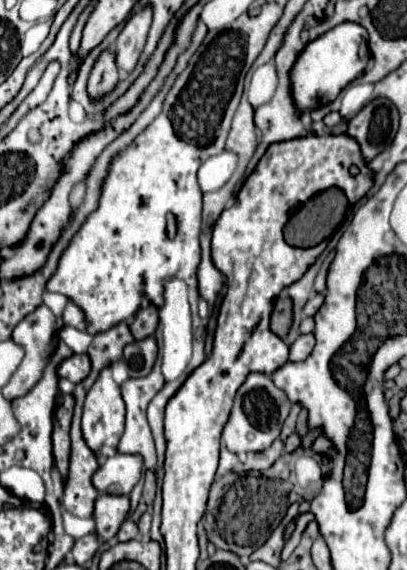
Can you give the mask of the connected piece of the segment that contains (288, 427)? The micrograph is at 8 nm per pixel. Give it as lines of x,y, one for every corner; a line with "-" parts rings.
299,404
293,405
292,410
291,410
289,416
287,417
287,419
285,420
285,422
283,423
283,426
281,429
279,438
282,441
286,440
294,432
297,416
298,416
301,408
302,407

